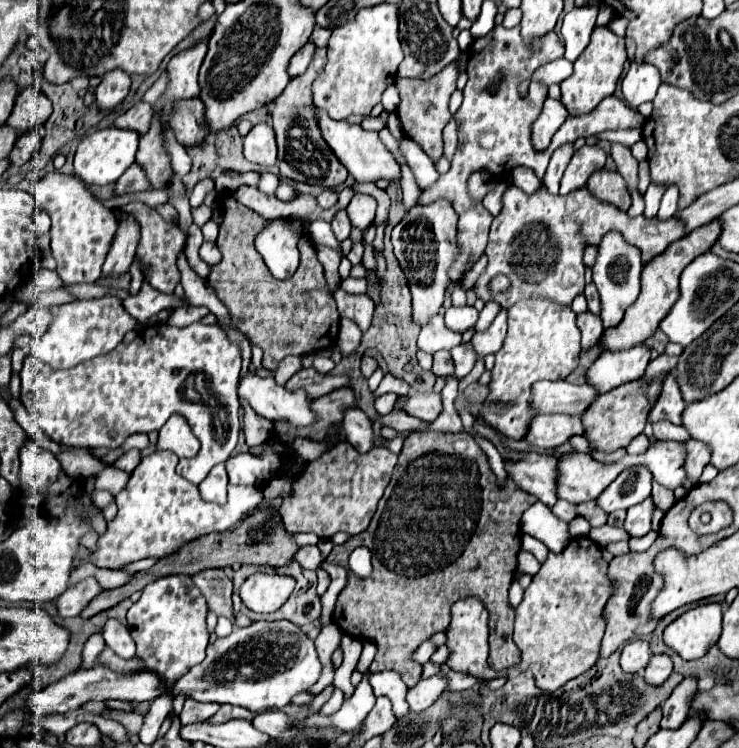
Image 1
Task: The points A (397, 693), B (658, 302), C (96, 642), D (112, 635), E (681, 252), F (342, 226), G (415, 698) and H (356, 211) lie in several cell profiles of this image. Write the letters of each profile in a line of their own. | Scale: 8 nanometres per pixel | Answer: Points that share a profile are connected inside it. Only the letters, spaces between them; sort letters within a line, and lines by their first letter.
A
B E
C
D
F
G
H

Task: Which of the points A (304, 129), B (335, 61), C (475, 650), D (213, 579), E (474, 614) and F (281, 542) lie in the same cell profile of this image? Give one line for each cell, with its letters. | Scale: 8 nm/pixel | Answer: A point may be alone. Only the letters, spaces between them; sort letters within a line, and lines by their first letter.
A
B
C E
D
F

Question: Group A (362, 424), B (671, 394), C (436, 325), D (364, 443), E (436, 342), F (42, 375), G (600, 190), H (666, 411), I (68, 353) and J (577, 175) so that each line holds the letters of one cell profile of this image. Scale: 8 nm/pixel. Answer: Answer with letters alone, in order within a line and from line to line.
A D
B H
C E
F
G
I
J

